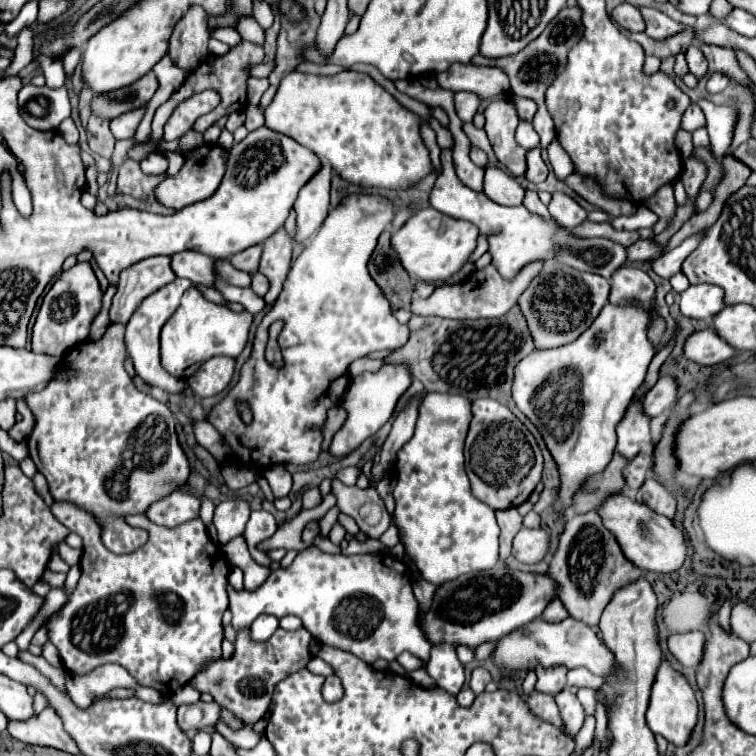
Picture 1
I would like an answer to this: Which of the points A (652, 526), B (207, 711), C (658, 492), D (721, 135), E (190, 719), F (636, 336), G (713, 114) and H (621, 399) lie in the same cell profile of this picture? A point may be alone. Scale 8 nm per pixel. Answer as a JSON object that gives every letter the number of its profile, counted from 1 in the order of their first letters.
{"A":1,"B":2,"C":3,"D":4,"E":2,"F":5,"G":4,"H":5}

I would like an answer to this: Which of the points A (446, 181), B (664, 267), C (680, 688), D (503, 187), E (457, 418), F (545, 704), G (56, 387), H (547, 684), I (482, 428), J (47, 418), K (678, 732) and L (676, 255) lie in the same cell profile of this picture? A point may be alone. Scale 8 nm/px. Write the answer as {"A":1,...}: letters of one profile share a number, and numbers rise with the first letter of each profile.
{"A":1,"B":2,"C":3,"D":4,"E":5,"F":6,"G":7,"H":8,"I":9,"J":7,"K":3,"L":2}

